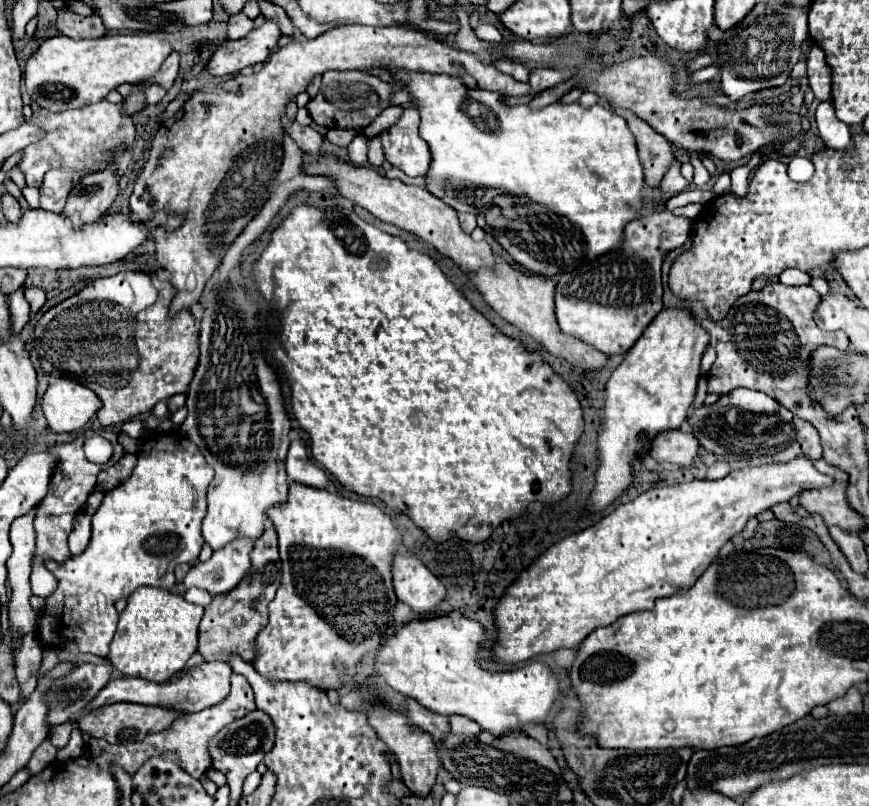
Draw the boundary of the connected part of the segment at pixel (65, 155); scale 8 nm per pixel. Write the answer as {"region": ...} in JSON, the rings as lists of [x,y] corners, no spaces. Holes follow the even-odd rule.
{"region":[[[102,99],[98,103],[92,103],[90,107],[82,107],[74,111],[50,113],[50,111],[38,109],[32,115],[32,123],[42,125],[46,129],[46,135],[42,141],[28,145],[24,149],[22,161],[18,163],[18,167],[26,175],[28,187],[40,187],[44,173],[56,167],[70,167],[70,169],[98,167],[100,171],[104,171],[110,165],[118,165],[118,173],[124,175],[132,163],[136,127],[130,117],[122,115],[122,105],[114,105]],[[118,145],[126,145],[126,151],[120,155],[112,155],[112,149]]]}

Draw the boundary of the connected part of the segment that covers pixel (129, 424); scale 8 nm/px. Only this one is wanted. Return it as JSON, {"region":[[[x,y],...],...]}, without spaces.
{"region":[[[138,419],[126,421],[126,423],[122,425],[122,433],[130,435],[130,437],[140,437],[140,435],[144,433],[144,425],[142,425],[142,421],[138,421]]]}

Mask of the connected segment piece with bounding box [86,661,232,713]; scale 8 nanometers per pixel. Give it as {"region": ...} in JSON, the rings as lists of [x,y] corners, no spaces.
{"region":[[[212,661],[212,663],[200,663],[190,667],[180,679],[176,681],[168,681],[168,683],[152,683],[146,679],[138,679],[138,677],[122,677],[122,679],[112,679],[100,693],[98,697],[86,707],[86,711],[92,711],[94,707],[102,707],[108,703],[118,703],[118,701],[126,701],[126,703],[138,703],[138,705],[152,705],[152,707],[166,707],[166,709],[174,709],[178,713],[198,713],[202,709],[214,707],[218,705],[222,699],[226,699],[226,695],[230,693],[230,677],[232,677],[232,669],[228,663],[222,661]]]}

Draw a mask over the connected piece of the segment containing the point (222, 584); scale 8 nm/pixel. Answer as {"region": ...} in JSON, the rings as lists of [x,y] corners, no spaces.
{"region":[[[236,539],[212,553],[204,563],[194,565],[184,577],[184,585],[206,589],[210,595],[220,595],[234,589],[244,577],[250,575],[252,539]]]}

